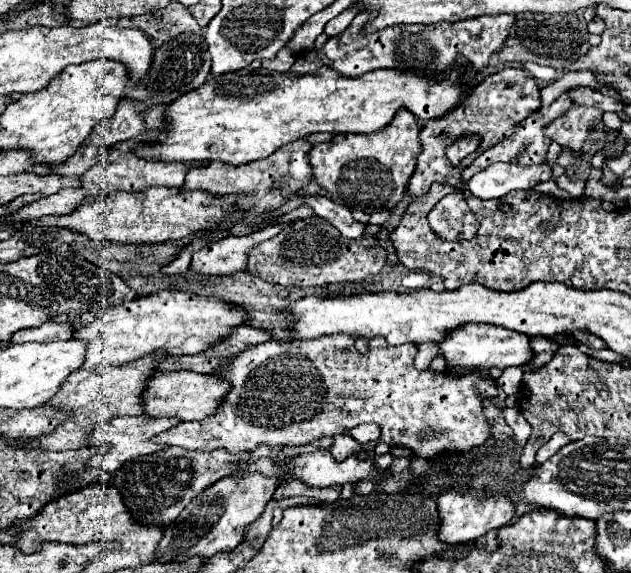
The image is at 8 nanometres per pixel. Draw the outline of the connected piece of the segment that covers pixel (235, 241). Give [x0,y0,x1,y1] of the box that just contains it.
[190,224,288,276]

